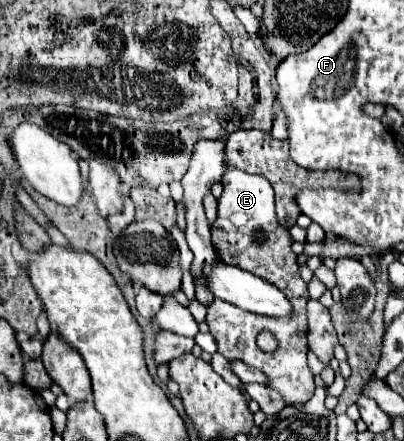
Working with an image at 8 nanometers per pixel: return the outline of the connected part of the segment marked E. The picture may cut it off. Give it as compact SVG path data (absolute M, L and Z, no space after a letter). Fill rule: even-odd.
M226 166L226 174L222 176L224 192L218 200L218 218L212 226L212 244L224 264L242 268L260 278L268 278L270 284L280 290L290 290L294 294L294 308L298 310L298 318L306 322L306 302L308 288L306 282L298 274L296 254L290 250L288 230L276 222L274 214L274 190L270 182L262 176L250 176L246 172L238 172L232 166ZM254 232L262 232L262 240L256 240Z

